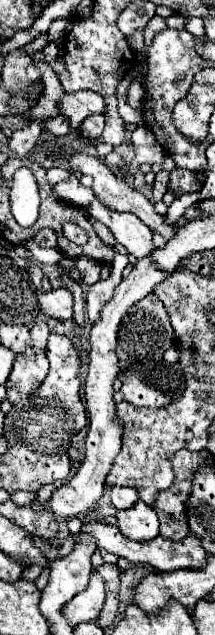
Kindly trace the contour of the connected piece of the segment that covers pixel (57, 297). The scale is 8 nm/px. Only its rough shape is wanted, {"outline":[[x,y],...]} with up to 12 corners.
{"outline":[[40,273],[38,305],[46,317],[60,323],[72,319],[72,293],[66,289],[44,291]]}

